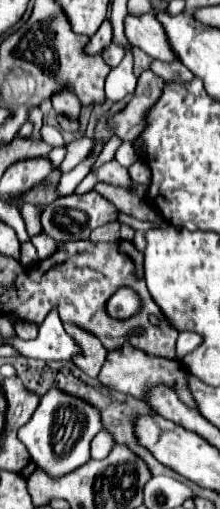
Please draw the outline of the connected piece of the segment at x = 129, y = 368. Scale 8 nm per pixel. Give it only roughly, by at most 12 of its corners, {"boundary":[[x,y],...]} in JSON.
{"boundary":[[135,347],[107,353],[99,381],[147,401],[167,385],[191,409],[187,367]]}

